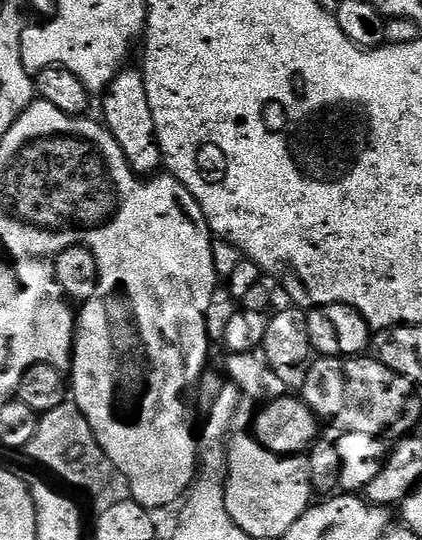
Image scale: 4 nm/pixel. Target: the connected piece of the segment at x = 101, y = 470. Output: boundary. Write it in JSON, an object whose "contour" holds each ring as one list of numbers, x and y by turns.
{"contour":[[66,403,55,407,55,411,40,414,35,427,35,439,31,439,27,456,38,461,46,474,54,473,61,481,82,489,85,493,101,493,115,477,112,463,107,459,103,447,95,439,95,431,91,431,91,423,79,411,79,407]]}

